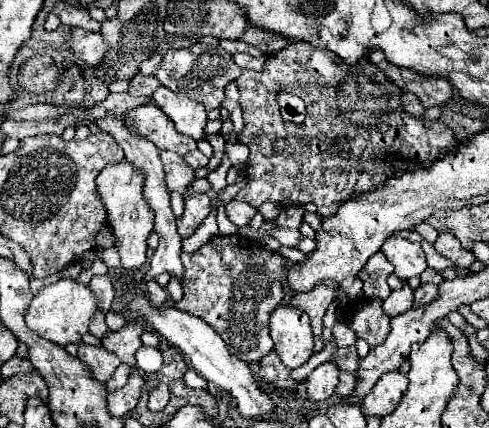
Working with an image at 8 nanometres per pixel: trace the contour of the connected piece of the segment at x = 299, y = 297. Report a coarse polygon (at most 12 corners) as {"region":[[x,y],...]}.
{"region":[[320,282],[300,292],[292,306],[306,310],[316,340],[322,316],[338,292],[336,282]]}

